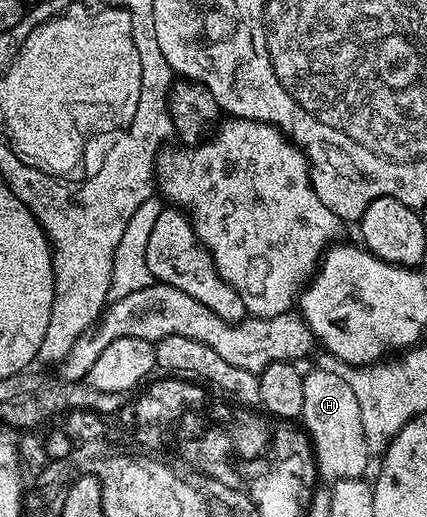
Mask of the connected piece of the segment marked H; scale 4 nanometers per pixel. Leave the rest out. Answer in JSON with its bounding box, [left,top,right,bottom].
[302,367,370,482]

